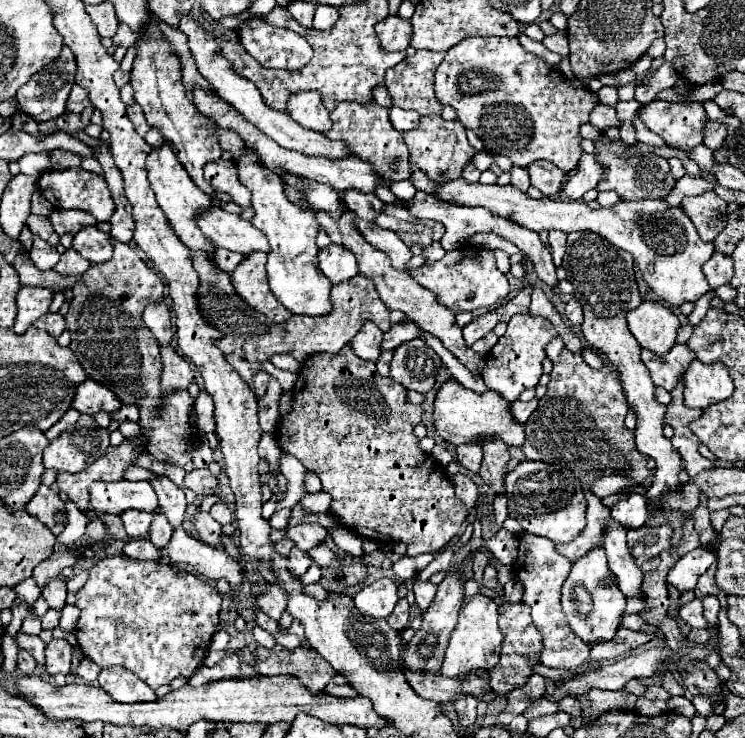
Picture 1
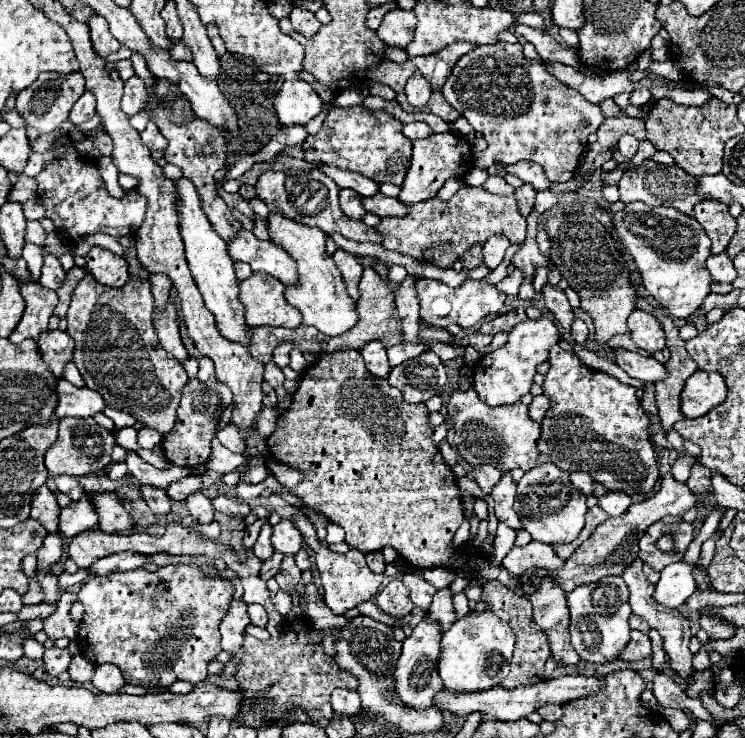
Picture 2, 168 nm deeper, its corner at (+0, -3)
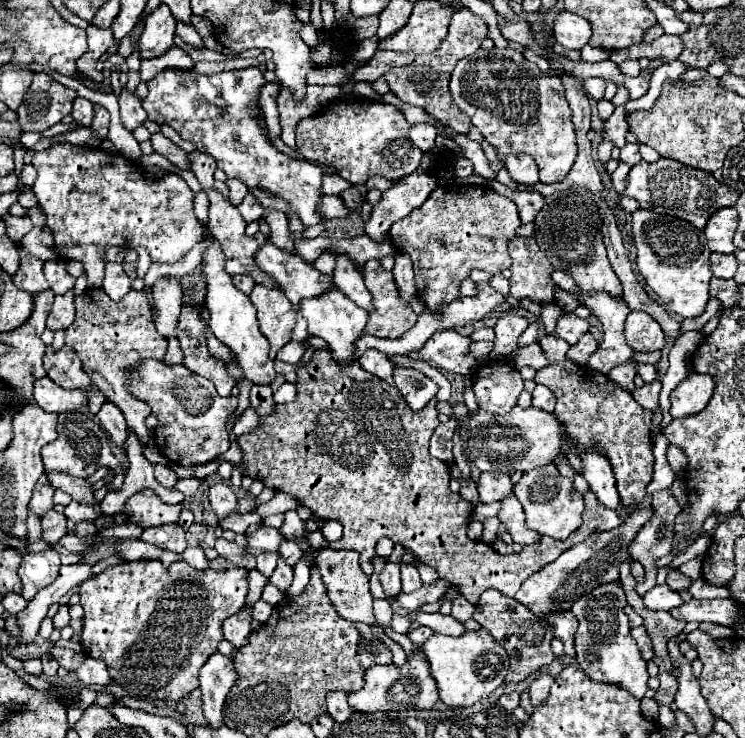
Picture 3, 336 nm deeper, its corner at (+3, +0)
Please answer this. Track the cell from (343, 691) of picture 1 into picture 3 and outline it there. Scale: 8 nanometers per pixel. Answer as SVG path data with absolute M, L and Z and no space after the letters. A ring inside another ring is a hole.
M328 692L326 694L326 712L334 722L344 722L350 718L352 708L348 706L348 694L346 692Z

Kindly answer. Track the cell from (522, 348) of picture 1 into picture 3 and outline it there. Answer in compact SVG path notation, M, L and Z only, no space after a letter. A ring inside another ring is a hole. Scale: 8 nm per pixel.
M492 362L474 374L474 386L478 408L492 414L508 414L524 390L520 372L508 362Z

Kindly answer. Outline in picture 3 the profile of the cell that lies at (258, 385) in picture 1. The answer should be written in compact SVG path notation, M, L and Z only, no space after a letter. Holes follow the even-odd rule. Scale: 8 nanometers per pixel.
M252 386L250 406L252 406L260 416L266 416L266 414L274 412L272 388L270 388L270 386Z

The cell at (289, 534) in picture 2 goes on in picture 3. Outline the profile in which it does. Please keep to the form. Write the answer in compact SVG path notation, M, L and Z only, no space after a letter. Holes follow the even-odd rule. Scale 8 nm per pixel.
M262 524L258 530L246 534L246 540L248 540L248 546L254 548L254 550L272 550L272 552L276 552L284 538L282 538L280 530L268 528L268 526Z

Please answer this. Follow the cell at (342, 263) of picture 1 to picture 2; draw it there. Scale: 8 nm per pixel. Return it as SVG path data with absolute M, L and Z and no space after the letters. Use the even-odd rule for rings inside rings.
M337 249L331 257L333 257L337 269L339 269L341 275L343 275L343 283L345 283L345 287L347 287L347 293L349 293L353 299L359 299L357 285L359 285L361 273L363 273L363 265L359 263L359 259L357 259L355 255L347 253L345 249Z

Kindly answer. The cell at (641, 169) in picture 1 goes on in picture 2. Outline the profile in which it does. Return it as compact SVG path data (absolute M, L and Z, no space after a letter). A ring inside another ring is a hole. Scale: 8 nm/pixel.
M651 159L643 161L639 167L633 167L623 173L623 177L619 181L619 197L623 203L643 201L643 203L649 203L651 207L657 207L657 205L675 207L675 209L683 211L685 215L693 215L693 205L703 199L701 195L695 193L695 177L693 175L685 173L677 165L665 167L665 165L659 165Z

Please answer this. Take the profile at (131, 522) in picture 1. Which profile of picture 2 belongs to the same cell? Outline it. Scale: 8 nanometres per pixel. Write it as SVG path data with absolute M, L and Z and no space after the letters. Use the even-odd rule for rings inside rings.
M113 493L93 495L93 503L99 513L99 527L107 533L129 533L137 531L133 515L119 503Z

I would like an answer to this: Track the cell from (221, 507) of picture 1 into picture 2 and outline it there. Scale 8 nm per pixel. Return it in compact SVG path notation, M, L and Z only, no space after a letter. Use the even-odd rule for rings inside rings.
M220 495L212 500L212 504L217 511L223 511L226 515L239 515L242 519L251 512L251 507L248 504L239 502L235 497L229 498Z

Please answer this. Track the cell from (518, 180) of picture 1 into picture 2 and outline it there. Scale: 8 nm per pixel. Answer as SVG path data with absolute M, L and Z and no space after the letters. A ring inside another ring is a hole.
M523 183L521 187L515 189L515 199L517 199L517 207L519 207L519 213L523 217L527 217L533 209L533 203L535 203L535 189L529 185L529 183Z

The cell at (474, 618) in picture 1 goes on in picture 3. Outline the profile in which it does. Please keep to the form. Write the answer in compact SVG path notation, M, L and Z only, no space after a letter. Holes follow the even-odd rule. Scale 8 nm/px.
M484 628L476 632L466 632L460 638L432 634L424 644L422 650L430 662L430 672L438 684L440 700L446 706L472 706L480 698L492 694L502 682L508 672L508 654L502 644L498 644Z

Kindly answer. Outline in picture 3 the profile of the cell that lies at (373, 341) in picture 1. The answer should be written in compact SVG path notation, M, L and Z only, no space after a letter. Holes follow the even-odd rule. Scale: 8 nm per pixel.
M366 350L362 356L360 356L360 366L364 370L368 370L370 374L386 380L388 384L392 384L392 372L394 372L394 364L388 360L386 354L382 352L376 352L376 350Z

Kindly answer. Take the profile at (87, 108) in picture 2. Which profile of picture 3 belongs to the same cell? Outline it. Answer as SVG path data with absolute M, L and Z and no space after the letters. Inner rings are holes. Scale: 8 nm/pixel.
M76 98L74 100L74 108L72 108L72 116L78 124L82 126L90 126L92 122L92 116L94 116L94 110L92 110L92 102L84 100L84 98Z

